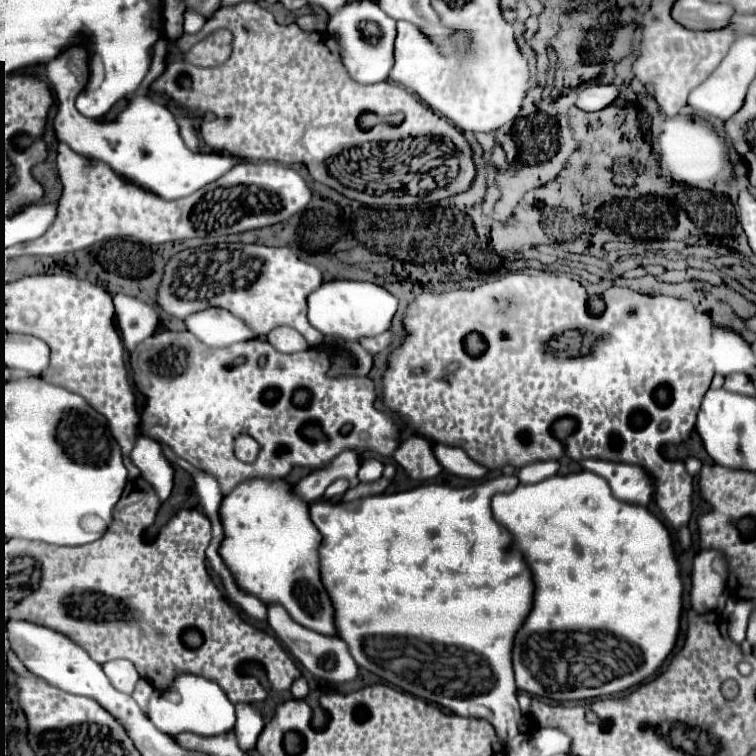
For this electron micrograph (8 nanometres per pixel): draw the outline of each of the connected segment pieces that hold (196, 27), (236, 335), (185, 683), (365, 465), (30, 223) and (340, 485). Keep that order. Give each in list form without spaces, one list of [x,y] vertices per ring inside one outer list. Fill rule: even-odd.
[[[185,13],[185,17],[188,17],[188,23],[183,23],[184,33],[195,33],[201,30],[206,23],[206,19],[196,13]]]
[[[217,307],[189,315],[185,319],[185,325],[187,331],[191,331],[209,347],[225,347],[257,337],[253,331],[249,331],[249,327],[245,327],[245,323],[241,323],[241,319]]]
[[[179,675],[167,693],[157,697],[153,693],[149,701],[149,719],[151,723],[165,735],[179,735],[179,733],[195,733],[203,737],[229,733],[235,727],[235,707],[223,695],[221,687],[215,681],[203,679],[199,675]]]
[[[369,459],[369,461],[361,463],[357,479],[361,483],[371,483],[371,481],[377,481],[381,477],[381,473],[383,473],[383,463],[377,459]]]
[[[37,203],[9,217],[5,221],[5,247],[41,237],[47,231],[47,227],[53,223],[55,211],[57,211],[57,203],[51,203],[51,205]]]
[[[337,479],[335,483],[331,483],[331,485],[327,487],[323,499],[325,499],[325,501],[329,501],[329,499],[337,499],[337,497],[341,497],[347,489],[349,489],[349,481],[347,481],[347,479]]]

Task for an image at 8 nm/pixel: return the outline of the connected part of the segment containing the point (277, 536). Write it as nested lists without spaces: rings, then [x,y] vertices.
[[[265,479],[245,481],[221,501],[221,519],[225,527],[225,541],[219,553],[227,567],[231,569],[237,585],[261,597],[269,605],[271,603],[283,605],[287,613],[293,617],[293,621],[297,621],[299,625],[317,631],[321,635],[335,637],[337,635],[335,609],[321,583],[319,573],[319,545],[323,537],[309,519],[309,505],[301,503],[301,499],[293,493],[293,487],[287,485],[285,481],[265,481]]]

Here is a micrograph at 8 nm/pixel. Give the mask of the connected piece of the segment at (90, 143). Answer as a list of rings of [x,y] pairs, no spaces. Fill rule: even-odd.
[[[168,40],[157,41],[154,46],[151,67],[141,87],[133,101],[129,103],[129,107],[113,123],[97,123],[93,119],[83,117],[75,109],[77,91],[83,89],[83,79],[89,79],[87,51],[83,47],[71,47],[65,53],[61,53],[57,59],[47,63],[45,75],[51,87],[55,89],[57,107],[59,107],[55,123],[53,123],[59,141],[69,143],[69,147],[77,151],[79,155],[105,161],[113,171],[117,171],[117,175],[125,177],[127,181],[147,191],[153,191],[155,195],[163,199],[181,199],[213,183],[223,173],[227,173],[233,165],[241,163],[241,159],[235,159],[231,155],[219,155],[219,153],[207,155],[207,153],[189,151],[179,135],[179,127],[171,111],[163,105],[153,103],[147,97],[147,89],[143,89],[143,86],[150,86],[165,71],[168,43]]]

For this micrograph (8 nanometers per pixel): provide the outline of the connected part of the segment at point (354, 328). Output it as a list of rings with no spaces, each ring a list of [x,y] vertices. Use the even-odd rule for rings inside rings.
[[[329,281],[309,295],[309,323],[325,337],[345,341],[359,341],[361,337],[375,337],[391,327],[397,311],[397,299],[383,287],[367,281]]]

